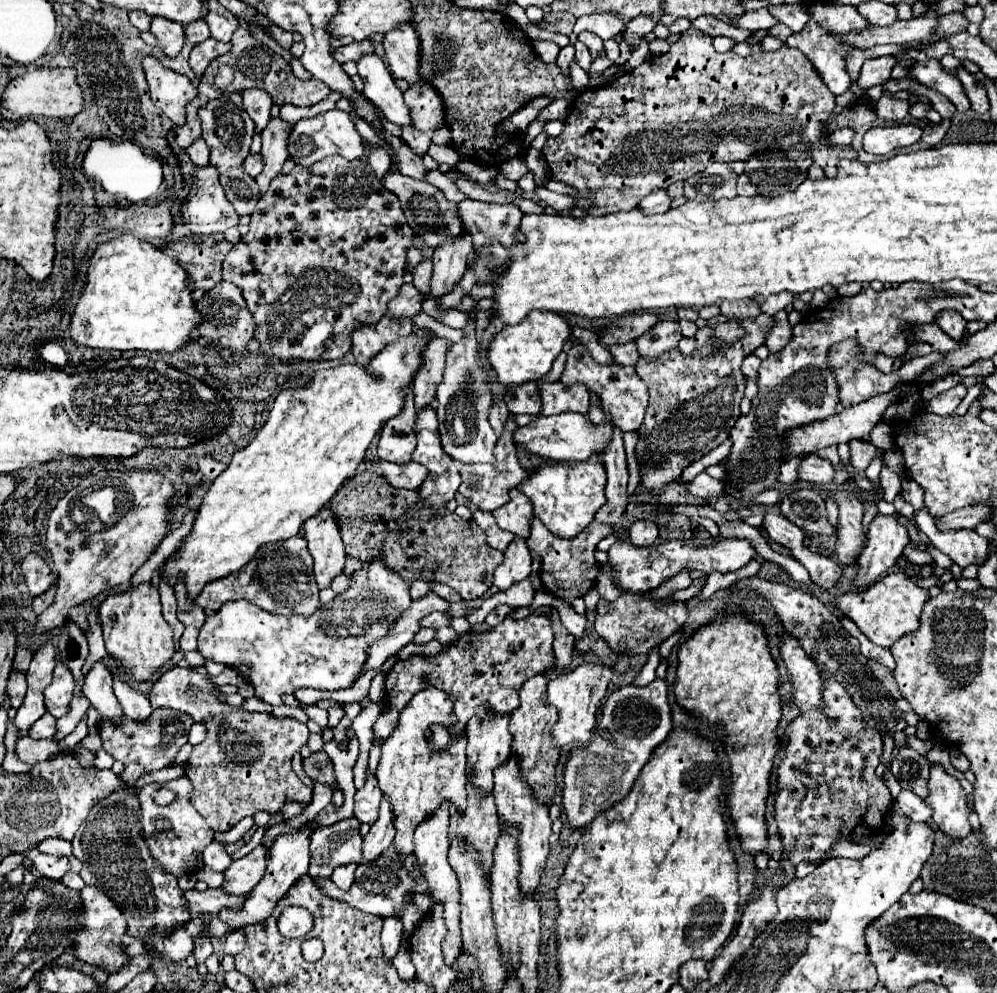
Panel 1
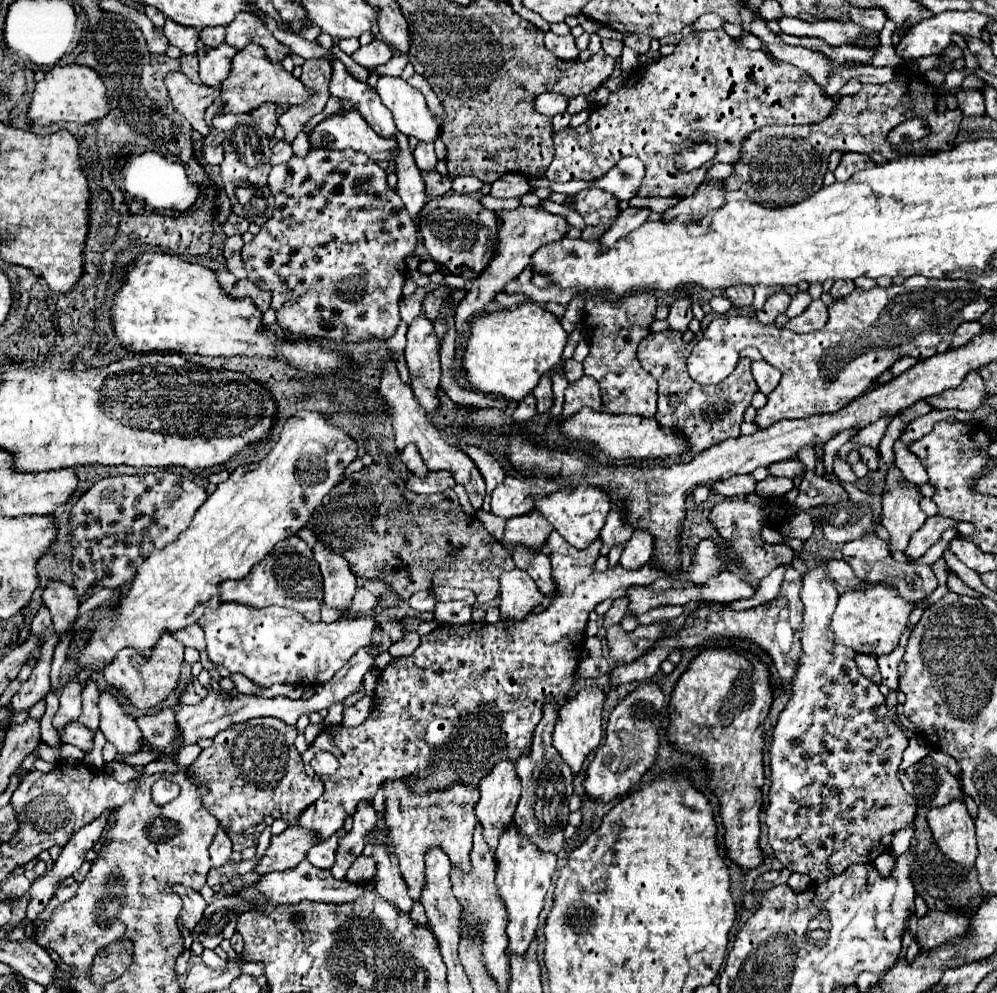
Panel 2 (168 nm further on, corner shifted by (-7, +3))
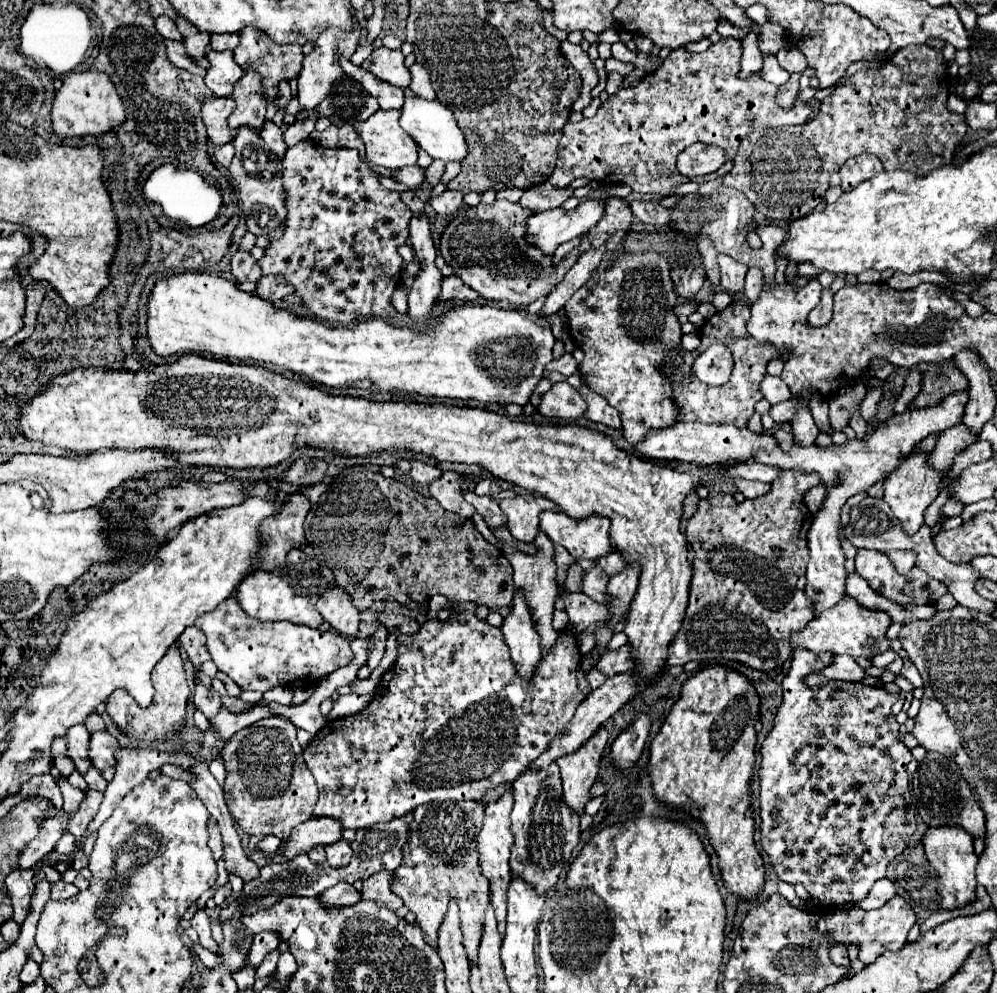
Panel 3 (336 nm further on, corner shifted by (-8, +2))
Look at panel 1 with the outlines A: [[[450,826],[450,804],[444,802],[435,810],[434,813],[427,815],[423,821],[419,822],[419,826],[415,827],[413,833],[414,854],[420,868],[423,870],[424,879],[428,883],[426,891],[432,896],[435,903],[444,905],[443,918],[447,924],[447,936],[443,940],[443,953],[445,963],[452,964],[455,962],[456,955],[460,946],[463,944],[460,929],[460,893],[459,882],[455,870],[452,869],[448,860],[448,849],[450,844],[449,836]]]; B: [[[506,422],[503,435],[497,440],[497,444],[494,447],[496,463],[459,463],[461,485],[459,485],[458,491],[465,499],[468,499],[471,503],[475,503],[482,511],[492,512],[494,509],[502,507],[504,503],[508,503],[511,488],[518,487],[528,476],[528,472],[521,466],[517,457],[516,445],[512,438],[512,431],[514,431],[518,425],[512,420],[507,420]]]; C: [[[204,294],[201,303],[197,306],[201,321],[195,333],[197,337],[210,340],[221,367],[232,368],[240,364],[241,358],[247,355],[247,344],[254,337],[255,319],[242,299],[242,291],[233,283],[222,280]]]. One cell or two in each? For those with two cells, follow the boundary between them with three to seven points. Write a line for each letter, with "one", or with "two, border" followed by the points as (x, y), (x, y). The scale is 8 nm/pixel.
A: one
B: one
C: one

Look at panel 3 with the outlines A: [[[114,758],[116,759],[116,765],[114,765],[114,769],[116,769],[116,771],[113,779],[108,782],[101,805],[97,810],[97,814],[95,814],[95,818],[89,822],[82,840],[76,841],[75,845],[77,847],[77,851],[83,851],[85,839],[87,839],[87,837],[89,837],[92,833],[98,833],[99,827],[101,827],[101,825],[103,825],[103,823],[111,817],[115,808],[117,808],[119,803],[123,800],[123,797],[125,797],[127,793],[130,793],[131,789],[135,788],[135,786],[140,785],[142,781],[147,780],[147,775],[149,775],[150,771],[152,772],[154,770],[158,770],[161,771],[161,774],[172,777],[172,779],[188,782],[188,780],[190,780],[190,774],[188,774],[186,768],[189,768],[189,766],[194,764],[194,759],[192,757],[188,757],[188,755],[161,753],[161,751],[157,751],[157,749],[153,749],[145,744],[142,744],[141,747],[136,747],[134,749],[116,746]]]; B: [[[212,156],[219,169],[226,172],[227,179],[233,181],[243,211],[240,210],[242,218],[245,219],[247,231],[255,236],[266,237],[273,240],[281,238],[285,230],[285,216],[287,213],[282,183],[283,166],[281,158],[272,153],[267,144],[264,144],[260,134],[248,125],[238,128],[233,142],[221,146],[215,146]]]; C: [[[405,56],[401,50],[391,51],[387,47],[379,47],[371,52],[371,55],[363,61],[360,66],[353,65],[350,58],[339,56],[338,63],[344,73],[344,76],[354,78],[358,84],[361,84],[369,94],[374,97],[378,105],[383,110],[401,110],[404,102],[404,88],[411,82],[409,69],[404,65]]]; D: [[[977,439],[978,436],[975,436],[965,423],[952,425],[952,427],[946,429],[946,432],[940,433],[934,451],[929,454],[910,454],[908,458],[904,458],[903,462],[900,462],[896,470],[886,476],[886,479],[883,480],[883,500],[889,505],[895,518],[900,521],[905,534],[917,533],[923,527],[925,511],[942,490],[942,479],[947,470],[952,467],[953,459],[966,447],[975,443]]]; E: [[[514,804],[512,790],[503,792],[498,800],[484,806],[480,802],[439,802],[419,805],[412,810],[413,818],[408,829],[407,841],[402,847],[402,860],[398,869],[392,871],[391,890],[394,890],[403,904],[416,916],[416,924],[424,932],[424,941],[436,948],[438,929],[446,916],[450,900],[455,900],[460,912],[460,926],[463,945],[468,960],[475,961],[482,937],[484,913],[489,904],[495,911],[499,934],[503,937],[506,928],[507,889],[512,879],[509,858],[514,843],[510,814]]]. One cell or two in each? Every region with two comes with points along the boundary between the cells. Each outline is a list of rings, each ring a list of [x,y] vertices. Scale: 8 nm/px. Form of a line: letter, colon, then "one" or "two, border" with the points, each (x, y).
A: two, border (185, 768), (177, 764), (165, 763), (157, 769)
B: two, border (232, 142), (234, 153), (226, 172)
C: two, border (360, 66), (372, 72), (379, 79), (402, 89)
D: two, border (928, 454), (925, 462), (934, 470), (945, 472)
E: two, border (484, 806), (477, 834), (477, 850), (480, 871), (489, 888), (490, 903)

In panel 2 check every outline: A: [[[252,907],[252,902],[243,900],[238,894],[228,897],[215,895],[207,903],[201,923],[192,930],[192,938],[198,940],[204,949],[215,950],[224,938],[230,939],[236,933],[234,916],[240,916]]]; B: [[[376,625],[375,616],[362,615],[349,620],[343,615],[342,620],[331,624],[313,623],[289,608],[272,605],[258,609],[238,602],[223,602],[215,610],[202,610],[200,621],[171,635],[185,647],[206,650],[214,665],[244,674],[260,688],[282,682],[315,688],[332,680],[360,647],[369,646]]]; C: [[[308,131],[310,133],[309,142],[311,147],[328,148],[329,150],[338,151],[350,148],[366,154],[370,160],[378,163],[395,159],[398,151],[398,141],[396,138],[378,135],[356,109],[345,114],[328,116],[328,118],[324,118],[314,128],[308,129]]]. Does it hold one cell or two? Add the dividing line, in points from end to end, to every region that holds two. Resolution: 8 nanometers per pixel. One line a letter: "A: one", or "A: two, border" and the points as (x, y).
A: one
B: two, border (197, 623), (204, 634), (205, 649)
C: one

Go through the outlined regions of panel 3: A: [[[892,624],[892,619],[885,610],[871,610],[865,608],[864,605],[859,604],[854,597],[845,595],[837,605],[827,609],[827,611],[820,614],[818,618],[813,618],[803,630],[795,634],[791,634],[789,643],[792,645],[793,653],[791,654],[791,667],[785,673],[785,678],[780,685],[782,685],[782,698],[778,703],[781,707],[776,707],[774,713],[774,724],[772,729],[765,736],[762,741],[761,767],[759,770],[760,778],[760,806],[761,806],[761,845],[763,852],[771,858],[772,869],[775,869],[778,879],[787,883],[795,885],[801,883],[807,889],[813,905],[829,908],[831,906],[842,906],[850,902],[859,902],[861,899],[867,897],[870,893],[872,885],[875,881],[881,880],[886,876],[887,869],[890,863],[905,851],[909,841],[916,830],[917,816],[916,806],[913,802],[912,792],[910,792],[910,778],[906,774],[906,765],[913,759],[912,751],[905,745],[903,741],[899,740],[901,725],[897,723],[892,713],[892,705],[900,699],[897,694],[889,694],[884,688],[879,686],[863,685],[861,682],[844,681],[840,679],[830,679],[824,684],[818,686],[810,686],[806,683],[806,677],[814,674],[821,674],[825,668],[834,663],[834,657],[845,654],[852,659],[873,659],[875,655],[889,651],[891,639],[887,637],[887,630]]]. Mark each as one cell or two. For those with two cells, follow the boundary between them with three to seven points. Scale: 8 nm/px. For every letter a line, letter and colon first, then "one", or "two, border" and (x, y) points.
A: two, border (793, 648), (799, 646), (813, 652), (829, 651), (836, 655)

